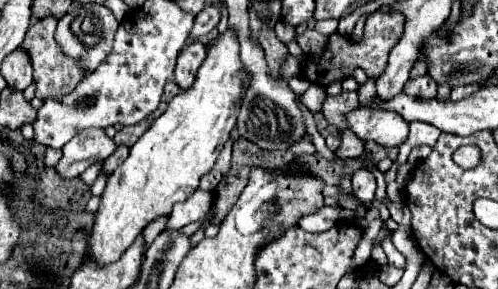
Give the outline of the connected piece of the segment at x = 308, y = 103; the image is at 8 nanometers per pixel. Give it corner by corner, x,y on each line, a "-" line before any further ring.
310,85
308,91
300,97
300,101
304,103
304,107
312,113
318,113
322,111
322,105
324,105
324,99
326,99
326,91
318,89
316,85

